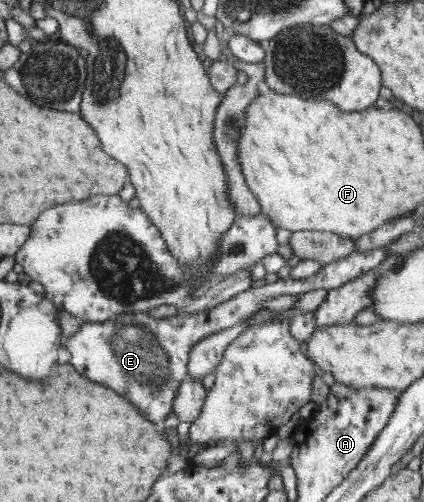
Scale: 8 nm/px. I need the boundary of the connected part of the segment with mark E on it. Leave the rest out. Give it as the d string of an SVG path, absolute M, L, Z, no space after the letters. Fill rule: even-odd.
M380 247L370 252L355 250L346 258L336 260L323 266L316 276L305 280L279 279L262 287L250 288L246 292L219 304L210 311L200 314L178 313L160 320L150 316L147 312L124 312L116 319L104 324L100 322L81 322L80 332L73 338L64 340L64 346L70 352L70 360L74 366L96 380L98 384L108 384L122 396L128 396L136 406L140 406L146 416L154 422L164 420L170 412L175 412L176 395L179 394L180 385L188 378L188 366L191 359L192 348L206 336L236 326L258 311L264 309L265 300L290 294L299 296L311 290L326 288L332 290L363 276L366 272L374 270L386 256L386 248ZM126 388L132 388L126 392Z

